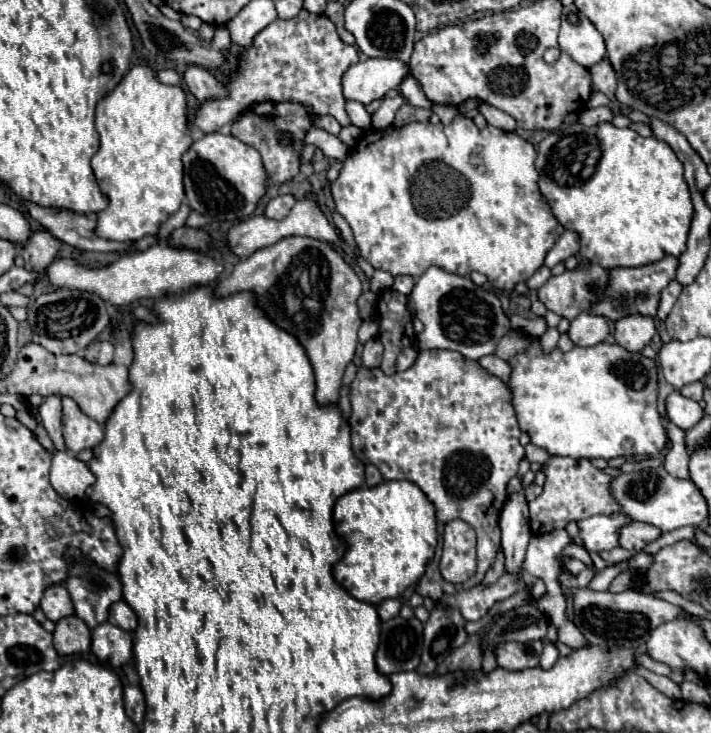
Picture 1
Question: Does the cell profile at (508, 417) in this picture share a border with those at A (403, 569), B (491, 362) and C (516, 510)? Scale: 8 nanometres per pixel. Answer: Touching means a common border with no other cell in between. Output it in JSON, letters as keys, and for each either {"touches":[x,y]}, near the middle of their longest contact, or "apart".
{"A":{"touches":[422,492]},"B":{"touches":[490,372]},"C":{"touches":[498,525]}}

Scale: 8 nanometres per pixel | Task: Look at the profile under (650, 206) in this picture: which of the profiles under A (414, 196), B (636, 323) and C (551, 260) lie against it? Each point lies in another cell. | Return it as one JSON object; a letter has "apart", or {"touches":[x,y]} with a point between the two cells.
{"A":{"touches":[540,189]},"B":"apart","C":{"touches":[579,238]}}

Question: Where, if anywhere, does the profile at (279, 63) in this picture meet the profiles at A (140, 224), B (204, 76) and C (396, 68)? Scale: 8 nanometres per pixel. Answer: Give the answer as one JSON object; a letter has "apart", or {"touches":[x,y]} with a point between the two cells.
{"A":{"touches":[186,120]},"B":{"touches":[219,96]},"C":{"touches":[342,77]}}

